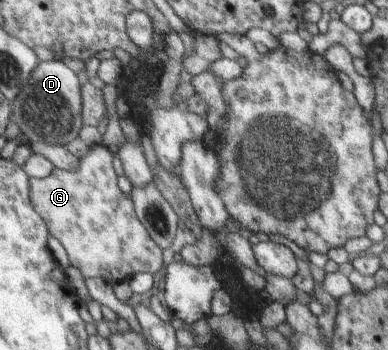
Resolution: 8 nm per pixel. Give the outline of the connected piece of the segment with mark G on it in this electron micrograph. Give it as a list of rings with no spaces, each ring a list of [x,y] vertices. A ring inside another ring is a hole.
[[[96,145],[93,147],[89,147],[87,150],[87,154],[83,156],[83,158],[79,158],[79,164],[77,164],[77,169],[73,171],[62,170],[54,167],[51,170],[51,173],[43,179],[37,179],[32,177],[30,179],[30,201],[31,206],[34,207],[34,210],[38,212],[38,214],[43,219],[43,222],[47,224],[47,230],[50,230],[51,237],[55,238],[59,244],[65,249],[65,253],[67,253],[67,259],[69,260],[69,265],[73,268],[76,268],[81,272],[81,275],[84,278],[99,278],[101,277],[106,282],[114,283],[114,282],[122,282],[128,280],[131,276],[134,276],[138,273],[149,273],[151,275],[155,274],[163,264],[163,256],[162,250],[157,247],[157,244],[148,236],[148,233],[143,228],[143,224],[137,220],[137,216],[135,216],[135,210],[133,209],[133,202],[131,201],[130,194],[123,194],[121,190],[119,190],[119,186],[117,185],[116,177],[112,166],[113,156],[111,152],[105,146]]]

